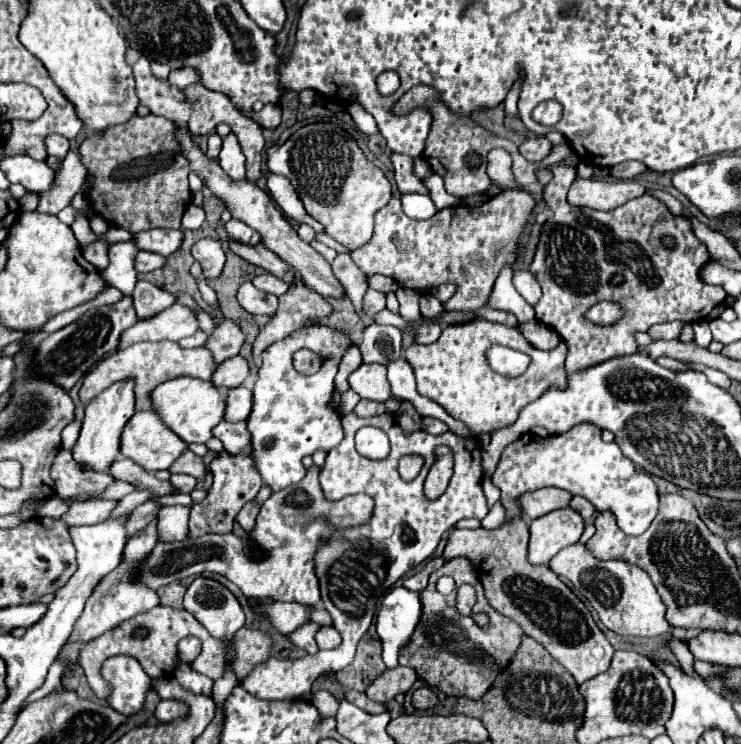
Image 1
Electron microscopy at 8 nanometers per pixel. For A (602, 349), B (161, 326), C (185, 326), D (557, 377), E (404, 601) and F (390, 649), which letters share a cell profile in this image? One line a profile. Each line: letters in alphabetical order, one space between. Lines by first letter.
A
B C
D
E F

